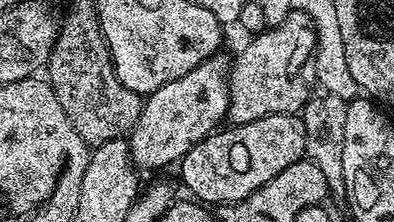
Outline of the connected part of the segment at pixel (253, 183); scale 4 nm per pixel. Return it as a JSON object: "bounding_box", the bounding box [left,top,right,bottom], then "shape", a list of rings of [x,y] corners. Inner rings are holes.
{"bounding_box":[177,114,305,205],"shape":[[[298,114],[270,115],[261,117],[257,121],[237,123],[224,126],[214,133],[202,139],[189,153],[185,153],[177,170],[183,174],[183,183],[192,191],[194,198],[204,205],[222,205],[224,203],[236,203],[249,193],[261,189],[265,181],[273,181],[281,169],[289,169],[298,159],[305,155],[305,127],[302,118]]]}

